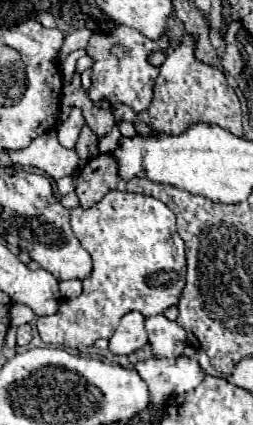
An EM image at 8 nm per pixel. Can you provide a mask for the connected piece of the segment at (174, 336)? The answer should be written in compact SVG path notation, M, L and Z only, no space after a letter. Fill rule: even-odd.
M165 315L149 317L145 321L145 329L149 333L149 343L155 357L167 357L175 353L183 353L185 349L185 331L175 323L169 321Z

